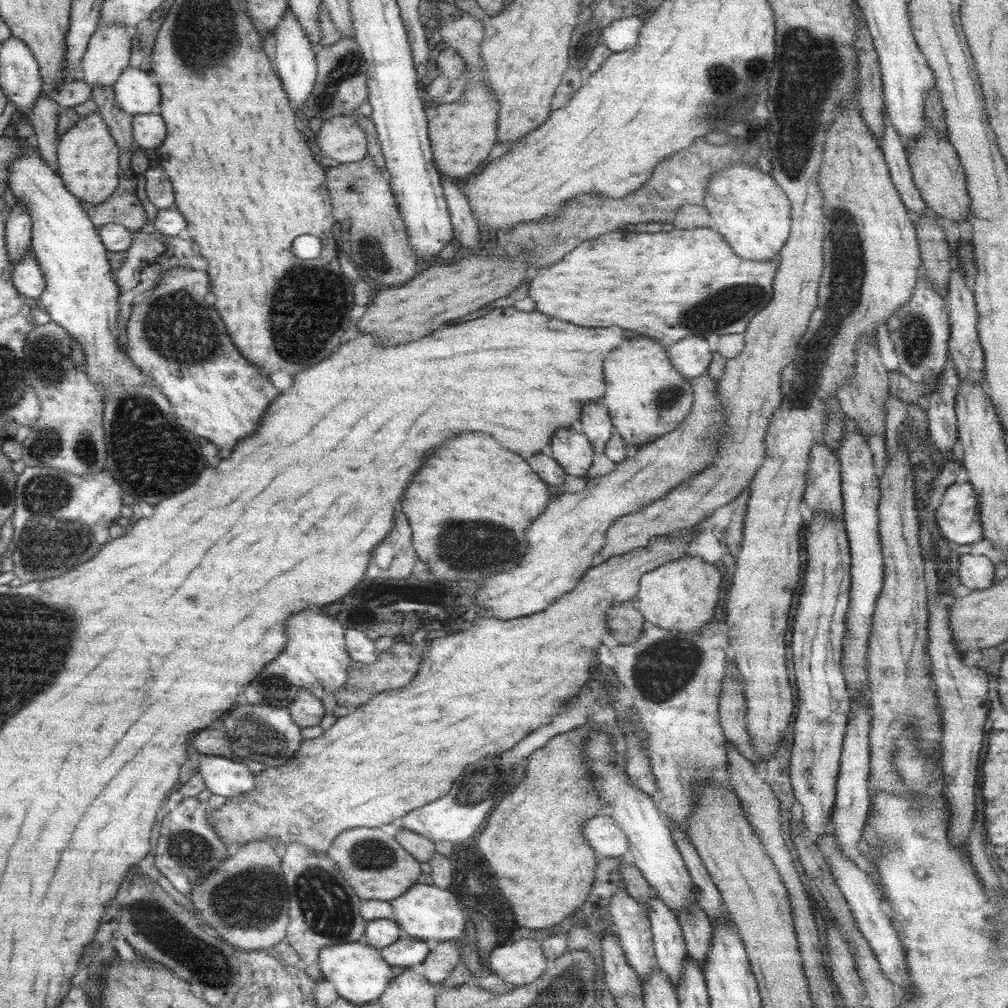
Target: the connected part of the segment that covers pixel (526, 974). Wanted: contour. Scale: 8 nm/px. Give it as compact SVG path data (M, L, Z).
M523 938L495 948L489 954L487 966L493 976L517 988L535 982L547 970L547 960L541 952L539 942Z

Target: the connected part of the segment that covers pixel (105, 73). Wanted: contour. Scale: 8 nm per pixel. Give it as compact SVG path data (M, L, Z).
M125 28L97 30L81 56L81 82L91 90L113 86L119 74L129 66L129 40Z

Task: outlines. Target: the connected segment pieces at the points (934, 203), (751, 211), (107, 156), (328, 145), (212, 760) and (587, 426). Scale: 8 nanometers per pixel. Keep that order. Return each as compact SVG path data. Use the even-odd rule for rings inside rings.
M935 88L927 94L925 120L927 120L927 130L921 134L919 142L915 142L915 146L909 148L909 154L907 154L913 184L921 196L921 200L925 202L927 210L931 210L935 216L939 216L939 220L965 222L965 218L969 214L969 194L967 194L967 186L965 186L965 172L961 168L955 148L947 140L943 106L939 100L939 92Z
M731 166L711 176L705 190L703 206L713 220L715 232L739 258L771 262L779 256L791 230L791 202L769 174L761 174L759 168L751 166Z
M91 112L69 128L57 142L57 174L63 180L67 192L87 204L105 202L119 184L119 146L109 134L107 124L103 124L97 112Z
M353 114L323 122L311 146L319 148L323 158L331 158L339 164L361 162L367 156L365 130L357 122L357 118L353 118Z
M205 756L199 760L197 772L201 774L205 788L225 800L245 794L255 786L255 774L251 774L245 764L229 758Z
M587 404L583 406L579 422L573 424L573 432L583 434L589 440L593 454L601 456L609 438L613 436L613 424L601 404Z

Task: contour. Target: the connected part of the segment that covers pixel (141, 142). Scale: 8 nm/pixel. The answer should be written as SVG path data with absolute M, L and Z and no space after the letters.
M157 112L133 116L133 140L141 150L157 150L167 136L167 128Z

